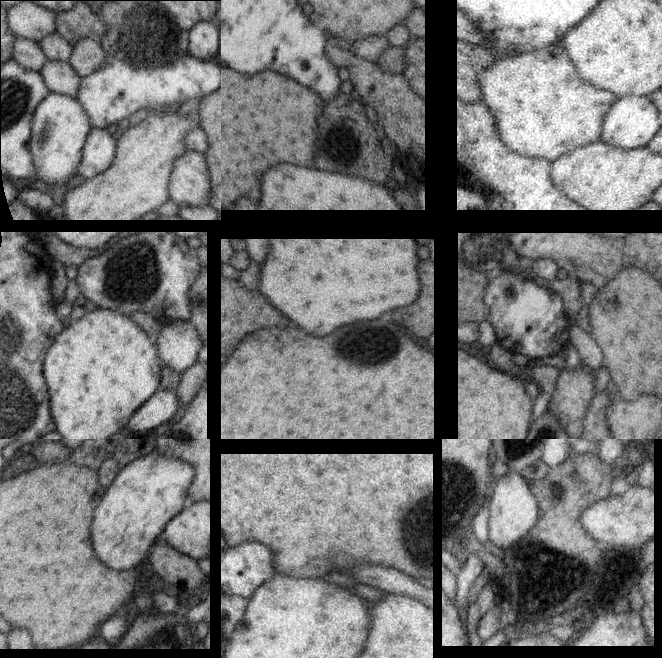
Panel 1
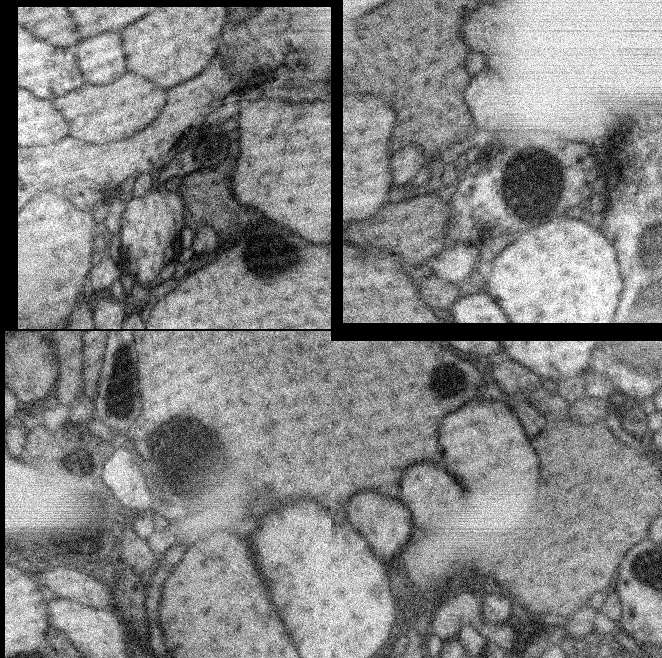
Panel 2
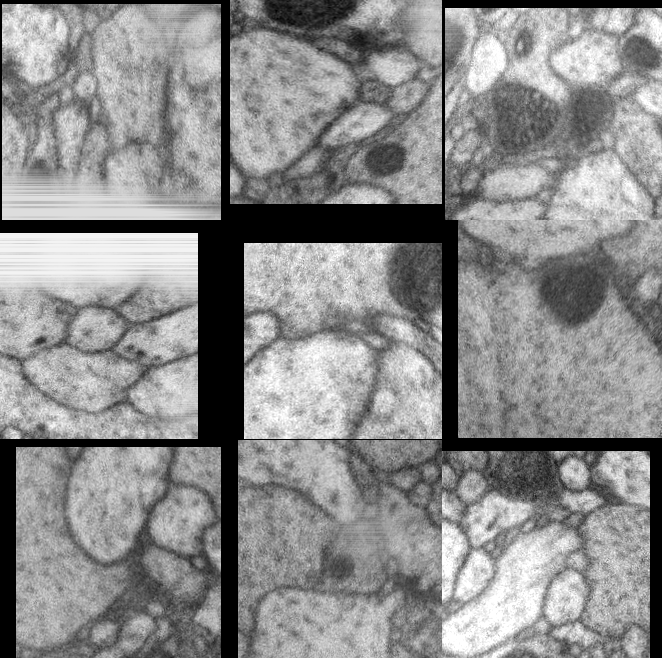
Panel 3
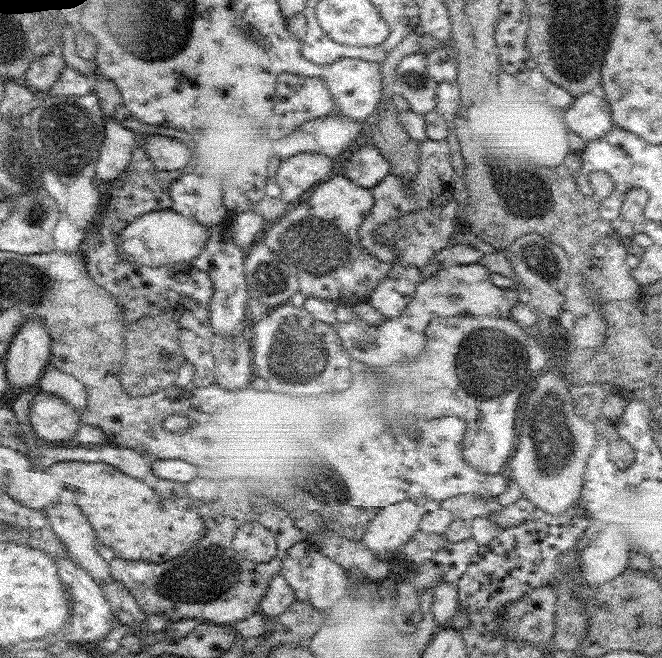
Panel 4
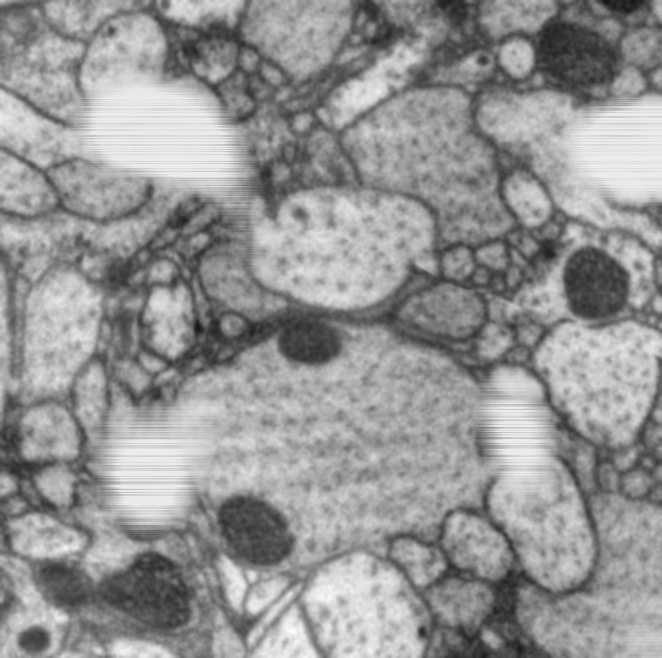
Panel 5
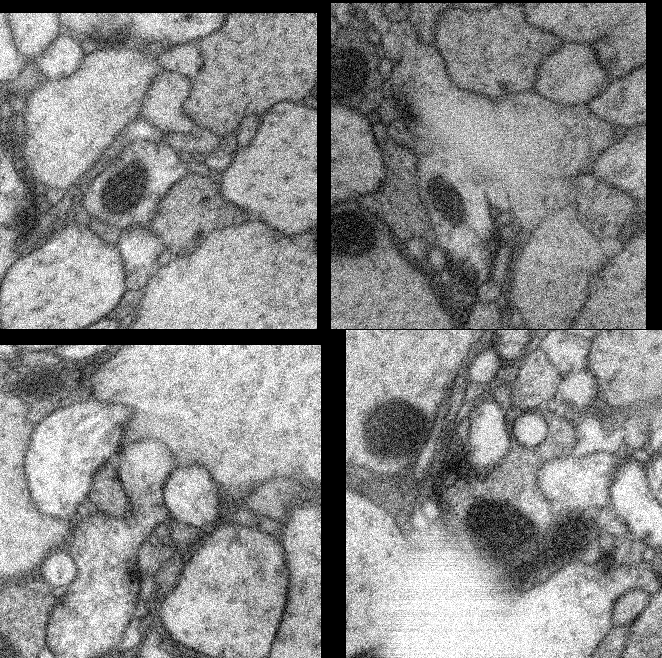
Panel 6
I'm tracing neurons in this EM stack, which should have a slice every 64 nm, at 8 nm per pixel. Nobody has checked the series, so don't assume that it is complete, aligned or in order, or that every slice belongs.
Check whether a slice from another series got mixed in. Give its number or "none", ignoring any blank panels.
4

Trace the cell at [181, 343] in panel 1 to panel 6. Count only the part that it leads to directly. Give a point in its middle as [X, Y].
[143, 252]

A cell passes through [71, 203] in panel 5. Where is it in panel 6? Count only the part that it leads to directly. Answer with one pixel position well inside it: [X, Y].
[554, 140]

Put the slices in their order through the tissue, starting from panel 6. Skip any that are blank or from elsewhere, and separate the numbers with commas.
6, 1, 3, 2, 5

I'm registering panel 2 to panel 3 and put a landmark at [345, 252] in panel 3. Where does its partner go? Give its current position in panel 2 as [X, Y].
[277, 411]

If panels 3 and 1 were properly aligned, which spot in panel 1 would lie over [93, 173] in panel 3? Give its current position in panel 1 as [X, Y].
[608, 426]

